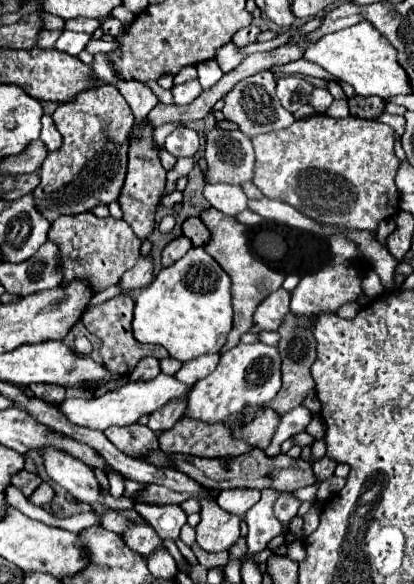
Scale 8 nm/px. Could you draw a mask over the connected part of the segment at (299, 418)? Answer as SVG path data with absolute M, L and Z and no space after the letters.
M300 406L300 408L294 408L294 410L290 410L290 412L286 412L284 416L282 416L282 422L280 422L280 428L276 430L276 436L274 436L274 440L272 440L272 444L264 450L268 456L276 456L276 454L280 454L280 444L284 442L284 440L288 440L288 438L292 438L294 434L298 434L298 432L304 432L306 430L306 426L312 422L312 412L308 410L308 408L304 408L304 406Z

